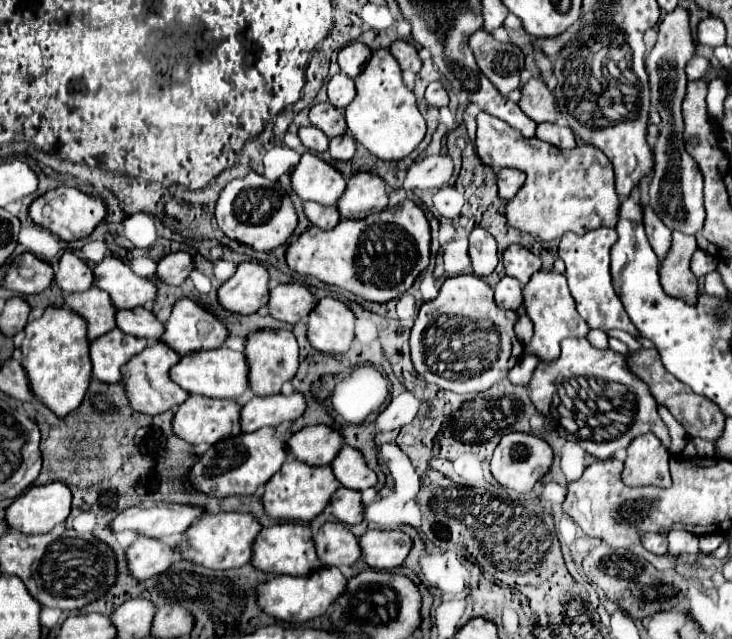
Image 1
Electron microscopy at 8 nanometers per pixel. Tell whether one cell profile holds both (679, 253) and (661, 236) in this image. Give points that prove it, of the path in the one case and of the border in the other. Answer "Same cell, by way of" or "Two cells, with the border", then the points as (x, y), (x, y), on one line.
Two cells, with the border (660, 263), (664, 262), (664, 259), (666, 259), (667, 254), (670, 252), (671, 242), (673, 239), (673, 232)

